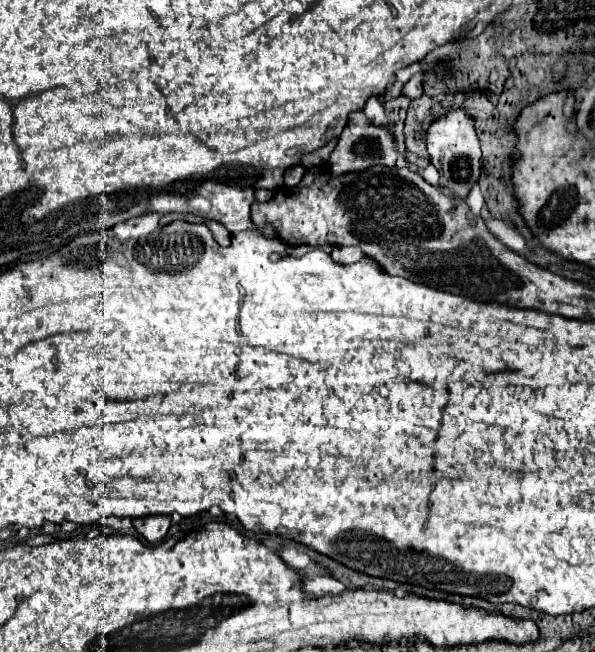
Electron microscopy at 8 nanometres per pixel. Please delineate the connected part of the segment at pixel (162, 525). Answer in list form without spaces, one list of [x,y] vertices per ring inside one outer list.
[[[156,514],[156,516],[142,516],[142,518],[134,518],[134,528],[138,534],[142,534],[148,542],[156,544],[160,542],[168,528],[170,528],[170,516],[164,514]]]

